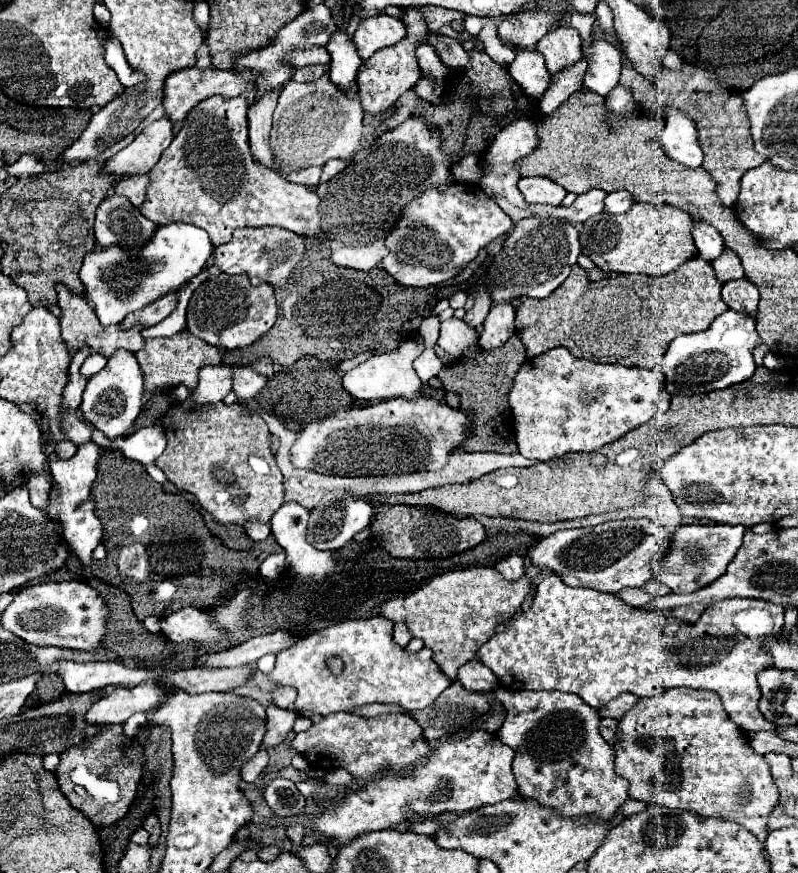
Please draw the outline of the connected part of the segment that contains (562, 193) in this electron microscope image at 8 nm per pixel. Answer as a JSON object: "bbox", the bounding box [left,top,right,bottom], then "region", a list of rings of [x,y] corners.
{"bbox":[517,176,567,206],"region":[[[543,176],[521,178],[517,186],[519,186],[527,204],[559,206],[563,202],[563,198],[567,196],[567,190],[563,186],[559,186],[557,182],[553,182],[549,178],[543,178]]]}

